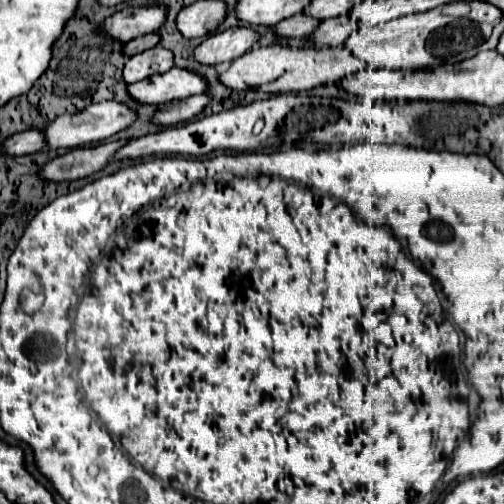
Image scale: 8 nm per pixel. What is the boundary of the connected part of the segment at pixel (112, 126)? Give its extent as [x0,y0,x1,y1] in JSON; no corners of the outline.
[43,100,135,150]

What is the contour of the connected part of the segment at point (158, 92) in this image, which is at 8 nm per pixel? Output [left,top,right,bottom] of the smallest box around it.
[127,68,207,106]

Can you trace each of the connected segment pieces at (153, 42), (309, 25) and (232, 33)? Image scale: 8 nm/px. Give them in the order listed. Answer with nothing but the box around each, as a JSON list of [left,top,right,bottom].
[[123,34,159,56],[273,14,319,38],[193,28,259,66]]

